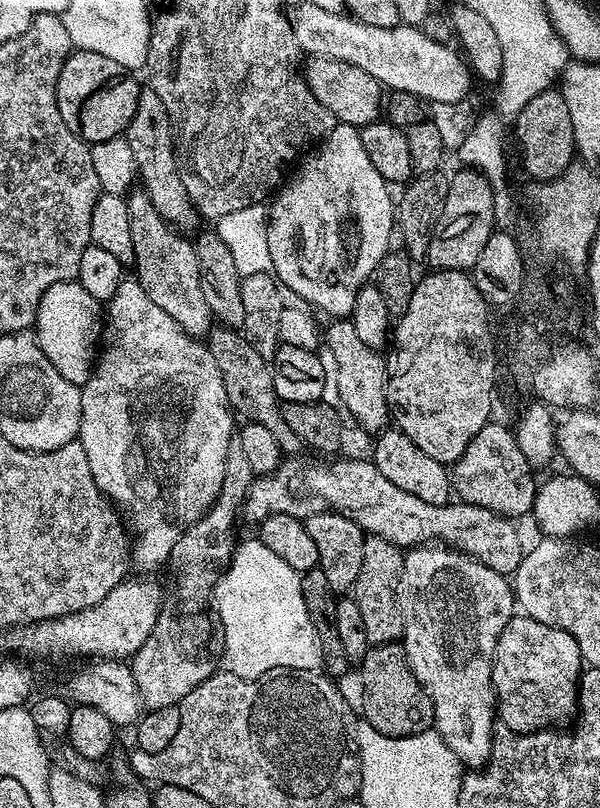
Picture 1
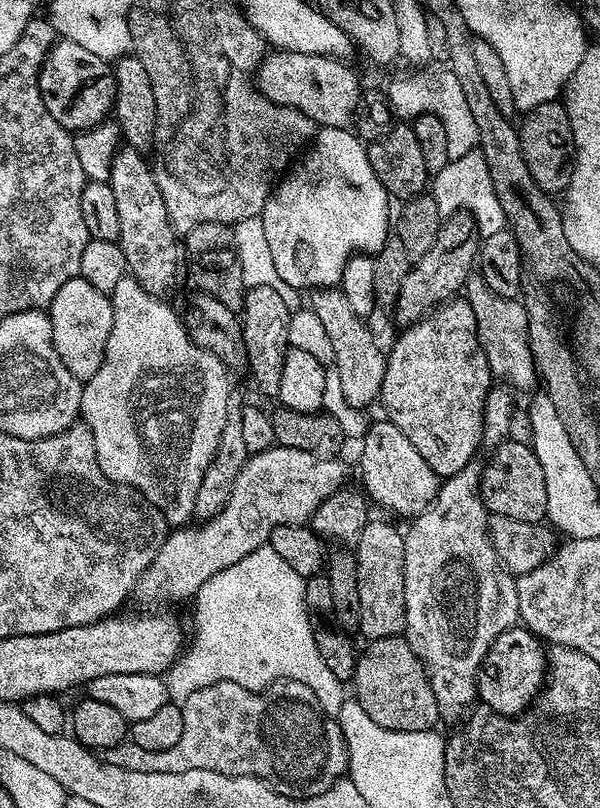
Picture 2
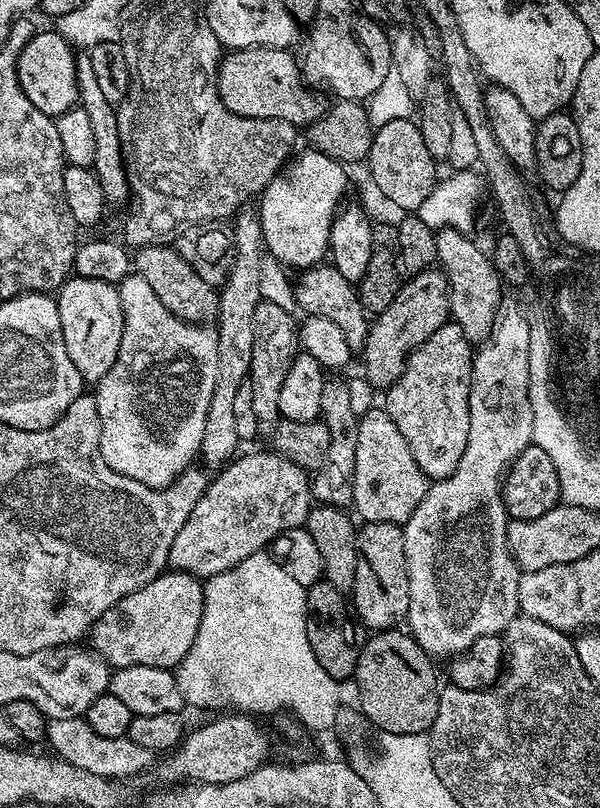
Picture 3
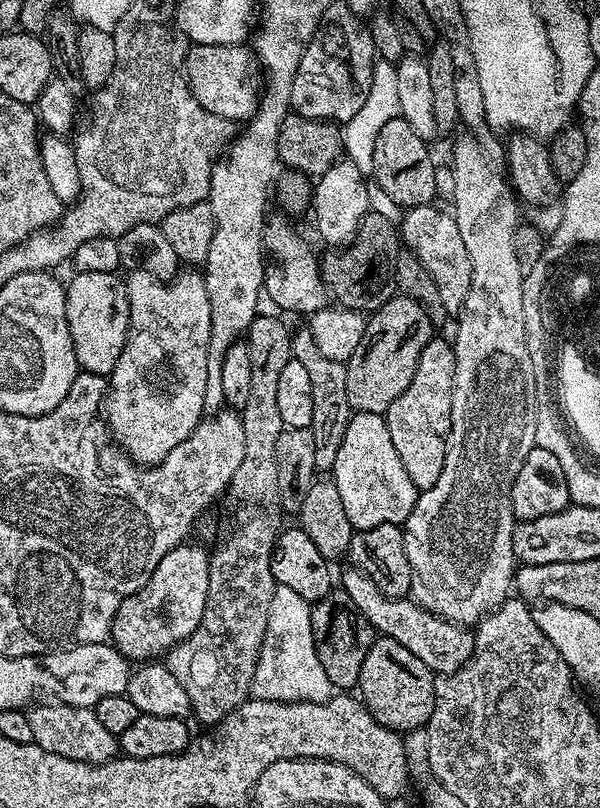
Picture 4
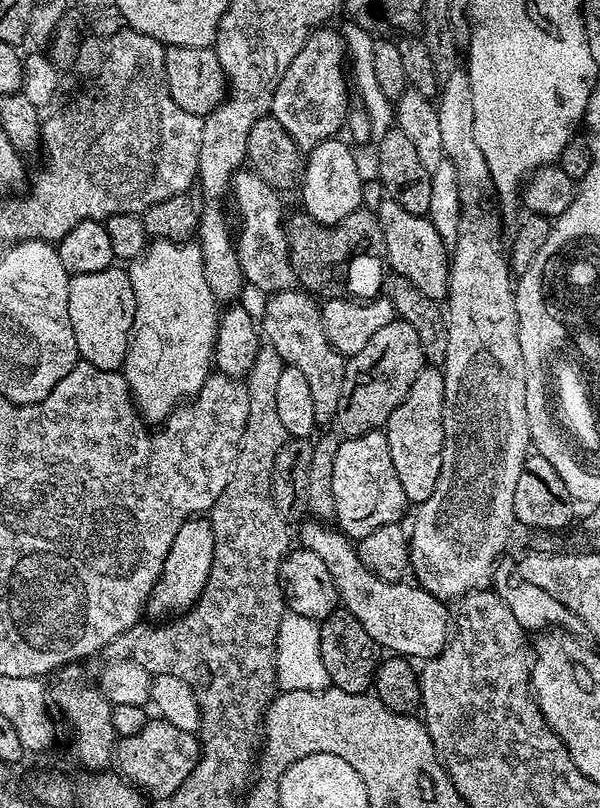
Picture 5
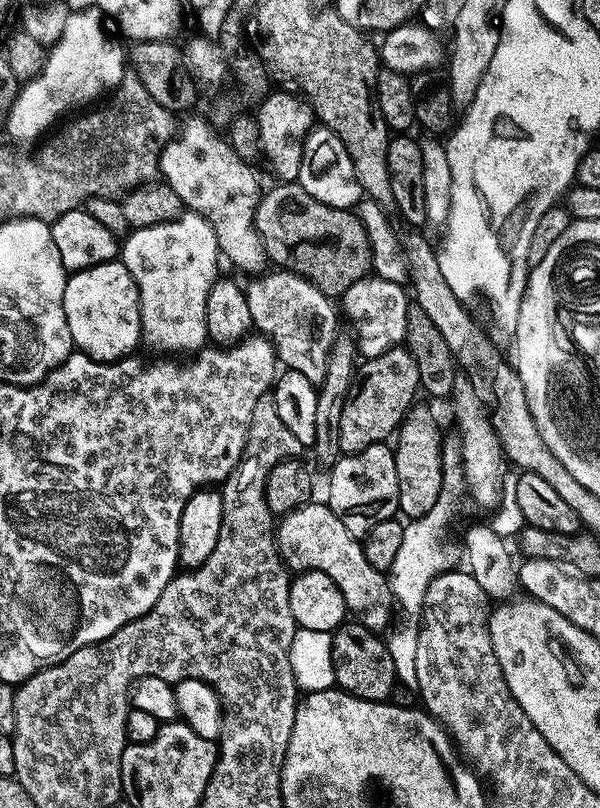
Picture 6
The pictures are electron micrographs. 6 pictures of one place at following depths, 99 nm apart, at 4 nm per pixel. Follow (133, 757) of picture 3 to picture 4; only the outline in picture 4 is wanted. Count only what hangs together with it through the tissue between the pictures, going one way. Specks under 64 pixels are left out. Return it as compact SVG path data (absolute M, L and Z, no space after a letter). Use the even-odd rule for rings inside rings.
M57 702L46 703L37 703L28 712L32 743L42 746L42 750L50 750L50 754L62 754L62 758L70 758L74 762L104 764L107 760L117 759L117 737L112 736L110 730L105 730L102 722L98 722L95 707L72 708Z

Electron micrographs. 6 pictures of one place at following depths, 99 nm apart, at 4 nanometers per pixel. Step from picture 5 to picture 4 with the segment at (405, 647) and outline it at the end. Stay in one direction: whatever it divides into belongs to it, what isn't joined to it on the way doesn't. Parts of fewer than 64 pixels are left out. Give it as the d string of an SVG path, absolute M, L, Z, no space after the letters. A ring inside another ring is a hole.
M348 566L341 576L339 573L338 584L346 594L350 594L350 602L358 606L372 629L379 635L394 638L394 642L402 642L406 650L411 650L416 657L422 658L422 662L426 662L432 673L450 676L472 659L476 639L467 627L433 616L411 598L382 594L374 582L370 582L370 578L366 578L366 574L362 574L355 566Z

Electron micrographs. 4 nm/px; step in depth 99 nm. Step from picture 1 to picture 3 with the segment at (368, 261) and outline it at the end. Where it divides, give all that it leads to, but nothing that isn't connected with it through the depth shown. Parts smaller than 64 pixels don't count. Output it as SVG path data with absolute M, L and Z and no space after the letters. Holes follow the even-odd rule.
M315 148L299 155L297 153L281 168L276 176L267 184L258 198L258 215L262 226L263 240L268 254L272 254L283 267L305 268L315 267L321 263L328 252L329 232L333 218L341 205L340 198L346 190L348 176L345 165Z

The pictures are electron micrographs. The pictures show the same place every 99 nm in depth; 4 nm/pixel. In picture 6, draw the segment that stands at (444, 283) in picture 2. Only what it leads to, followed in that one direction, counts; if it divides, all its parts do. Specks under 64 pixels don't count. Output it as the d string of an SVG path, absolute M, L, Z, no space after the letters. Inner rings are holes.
M407 347L388 348L382 354L365 359L355 369L349 394L342 409L339 423L341 450L344 454L361 452L371 444L385 443L388 435L395 433L404 423L404 417L413 407L416 392L420 388L418 366Z

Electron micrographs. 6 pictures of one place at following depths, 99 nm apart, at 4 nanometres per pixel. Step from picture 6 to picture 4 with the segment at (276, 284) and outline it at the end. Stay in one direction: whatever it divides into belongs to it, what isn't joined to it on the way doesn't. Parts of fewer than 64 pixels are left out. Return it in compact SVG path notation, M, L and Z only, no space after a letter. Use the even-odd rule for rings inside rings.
M307 328L300 329L292 338L293 359L302 363L309 373L310 384L313 387L313 417L310 430L314 434L314 460L318 472L329 473L338 456L338 448L345 438L346 428L349 425L351 408L347 397L346 387L347 365L338 361L323 357L318 346L314 343L313 335Z

